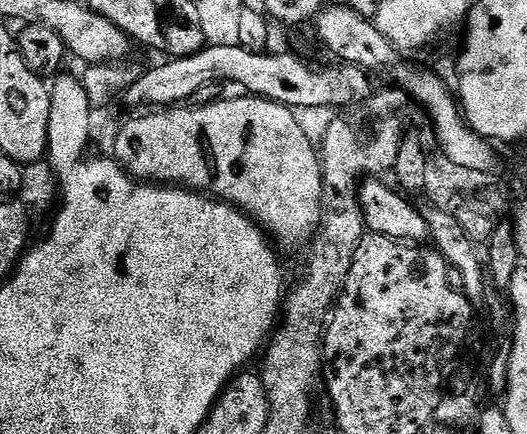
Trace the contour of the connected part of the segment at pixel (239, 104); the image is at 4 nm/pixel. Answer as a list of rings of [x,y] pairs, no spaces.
[[[236,94],[233,100],[218,98],[212,104],[197,104],[195,106],[172,106],[167,110],[152,110],[149,116],[136,116],[133,120],[128,120],[120,128],[120,133],[116,136],[116,153],[114,159],[129,176],[141,182],[155,182],[161,186],[183,186],[189,190],[195,190],[201,194],[211,194],[215,199],[233,204],[241,212],[245,212],[251,220],[255,220],[265,233],[270,234],[281,249],[296,248],[307,245],[312,237],[316,235],[317,228],[320,227],[320,204],[322,202],[322,170],[320,169],[320,154],[317,145],[312,144],[306,129],[300,125],[300,120],[295,111],[287,108],[285,104],[279,104],[273,100],[263,100],[261,96],[251,94]]]

